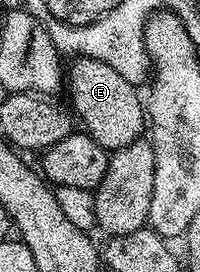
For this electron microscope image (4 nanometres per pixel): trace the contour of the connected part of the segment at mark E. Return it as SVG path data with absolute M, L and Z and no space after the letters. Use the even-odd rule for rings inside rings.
M81 56L72 61L71 68L69 64L65 72L65 88L71 91L74 115L83 119L82 127L87 135L108 150L137 142L145 132L145 100L139 97L140 89L125 82L113 66L105 66L97 58Z

